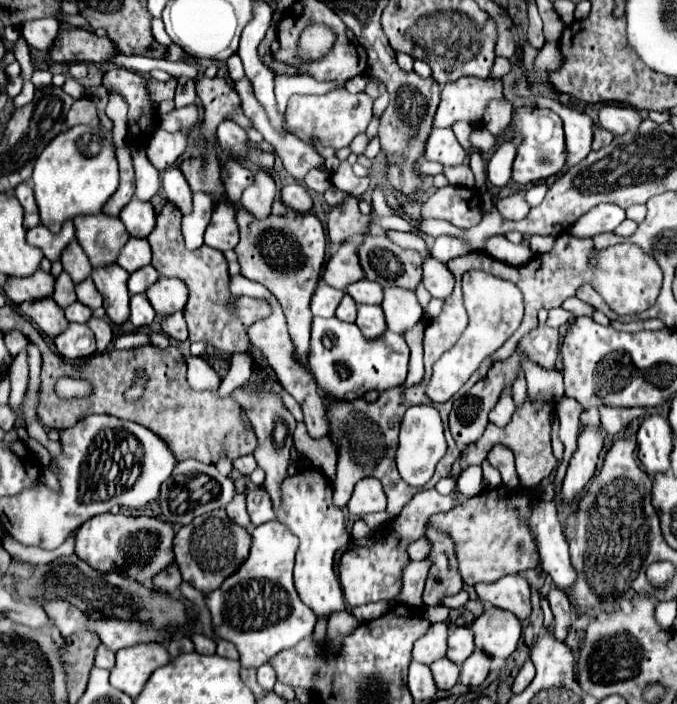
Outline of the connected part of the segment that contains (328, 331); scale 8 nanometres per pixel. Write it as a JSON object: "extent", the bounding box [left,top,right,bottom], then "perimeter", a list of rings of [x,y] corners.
{"extent":[308,317,410,399],"perimeter":[[[314,317],[312,321],[308,363],[316,383],[322,391],[328,391],[328,395],[356,399],[356,395],[364,395],[368,389],[384,391],[402,385],[408,375],[408,357],[410,351],[404,337],[390,329],[376,339],[366,339],[354,323],[344,323],[336,317]]]}

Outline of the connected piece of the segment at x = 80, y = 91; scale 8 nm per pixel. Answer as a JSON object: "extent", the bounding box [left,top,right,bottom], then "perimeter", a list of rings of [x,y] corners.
{"extent":[61,77,85,99],"perimeter":[[[71,77],[67,78],[61,88],[74,99],[79,99],[85,94],[85,88],[79,83],[79,81]]]}

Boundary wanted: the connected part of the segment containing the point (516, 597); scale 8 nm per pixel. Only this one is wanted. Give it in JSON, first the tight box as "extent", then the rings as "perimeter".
{"extent":[474,575,530,621],"perimeter":[[[506,575],[496,583],[478,583],[474,589],[482,601],[512,611],[520,621],[530,615],[530,585],[520,575]]]}

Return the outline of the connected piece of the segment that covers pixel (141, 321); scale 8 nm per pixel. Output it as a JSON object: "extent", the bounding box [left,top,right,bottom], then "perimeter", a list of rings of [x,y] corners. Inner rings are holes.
{"extent":[130,293,154,327],"perimeter":[[[144,293],[130,297],[130,321],[134,327],[146,327],[154,321],[154,309]]]}

